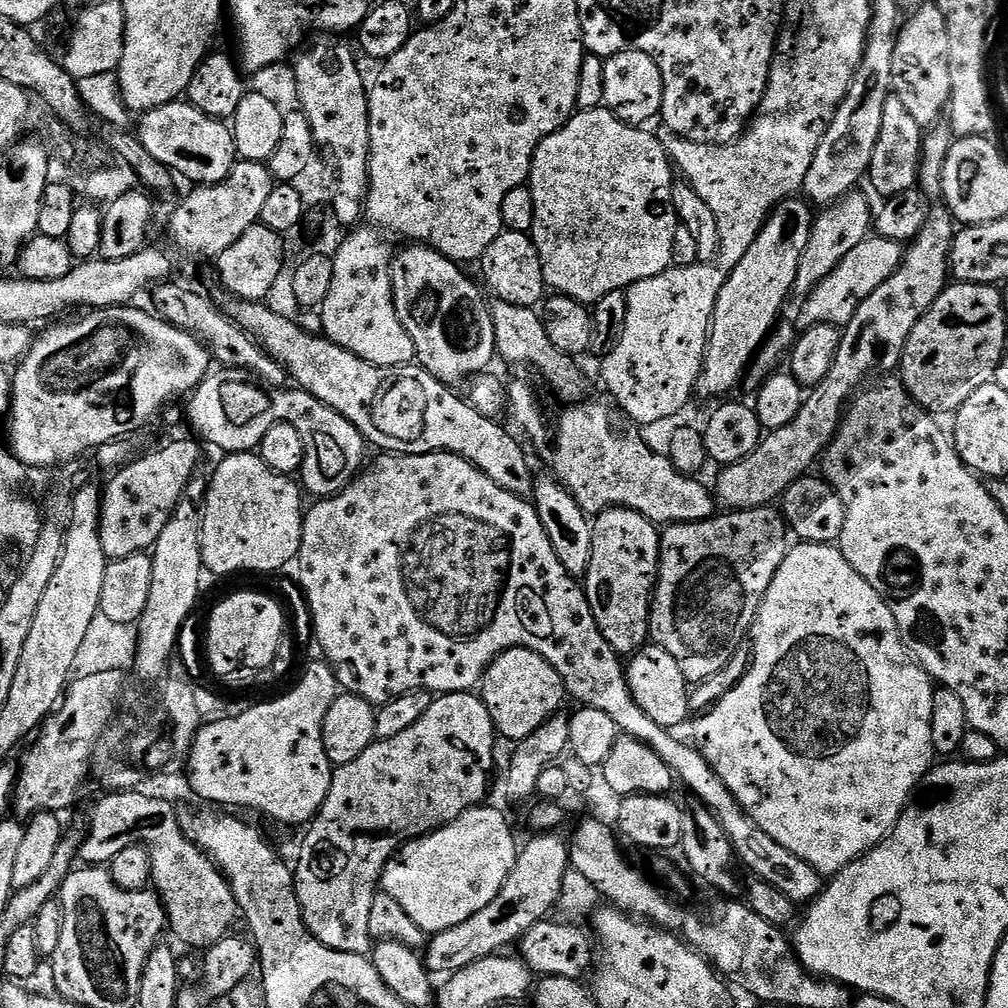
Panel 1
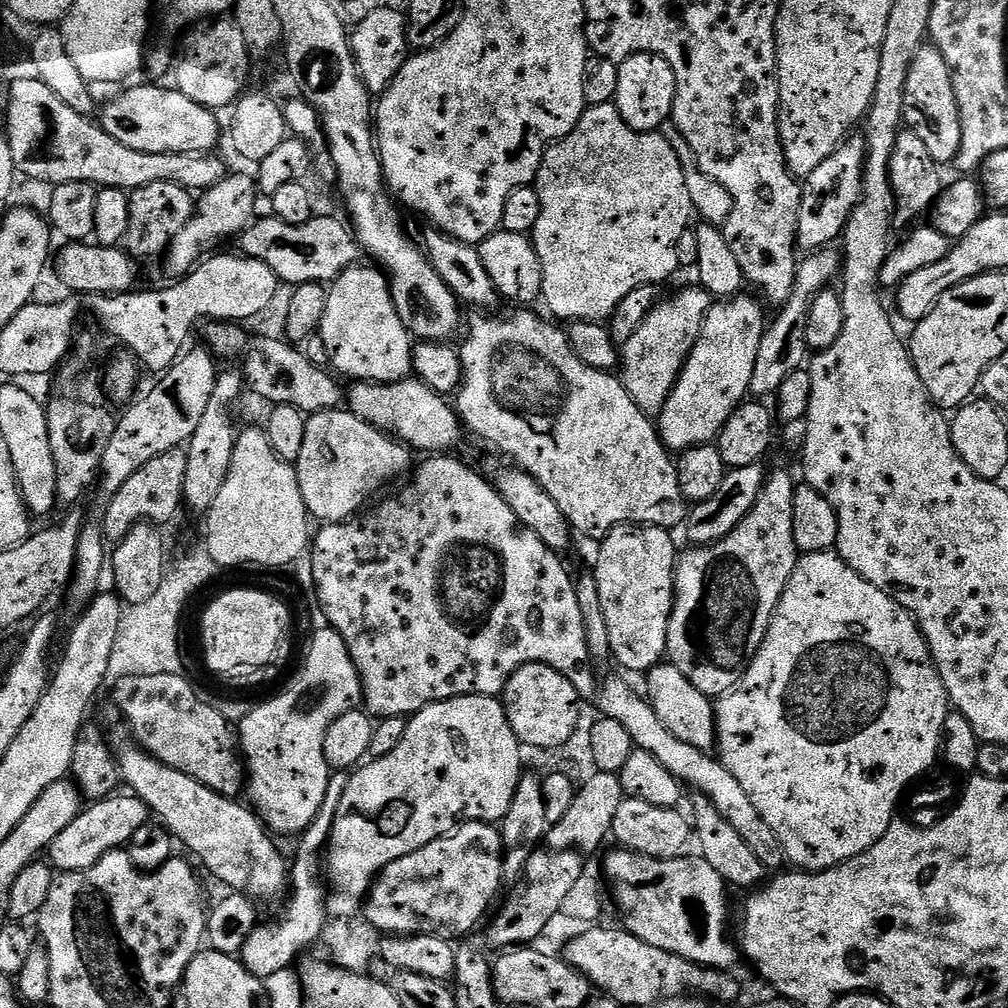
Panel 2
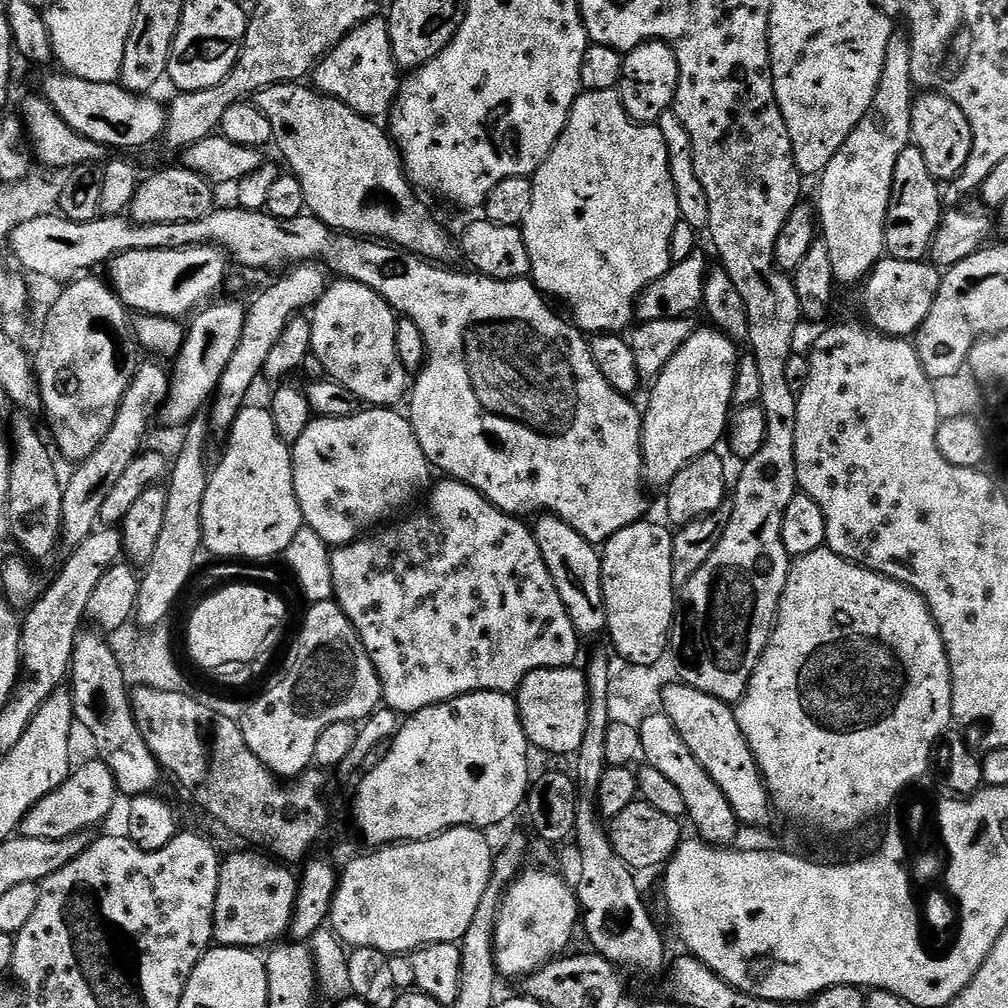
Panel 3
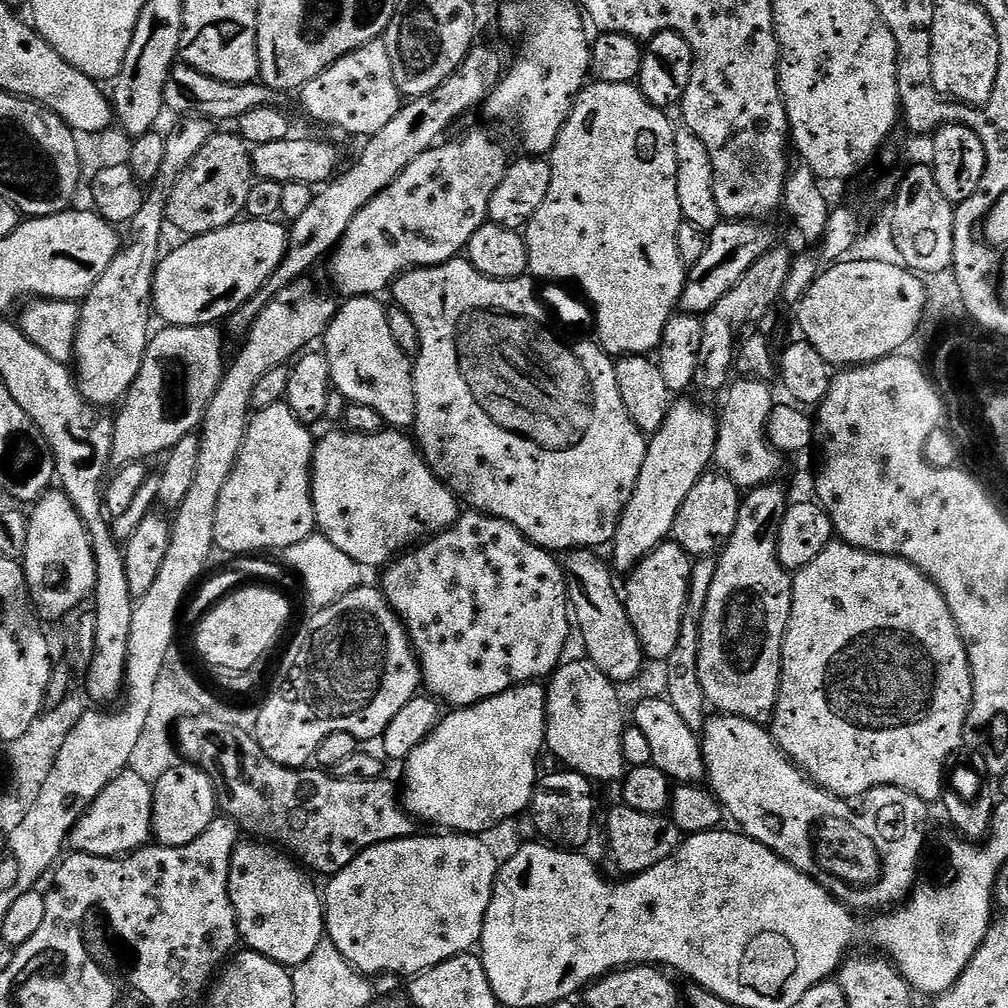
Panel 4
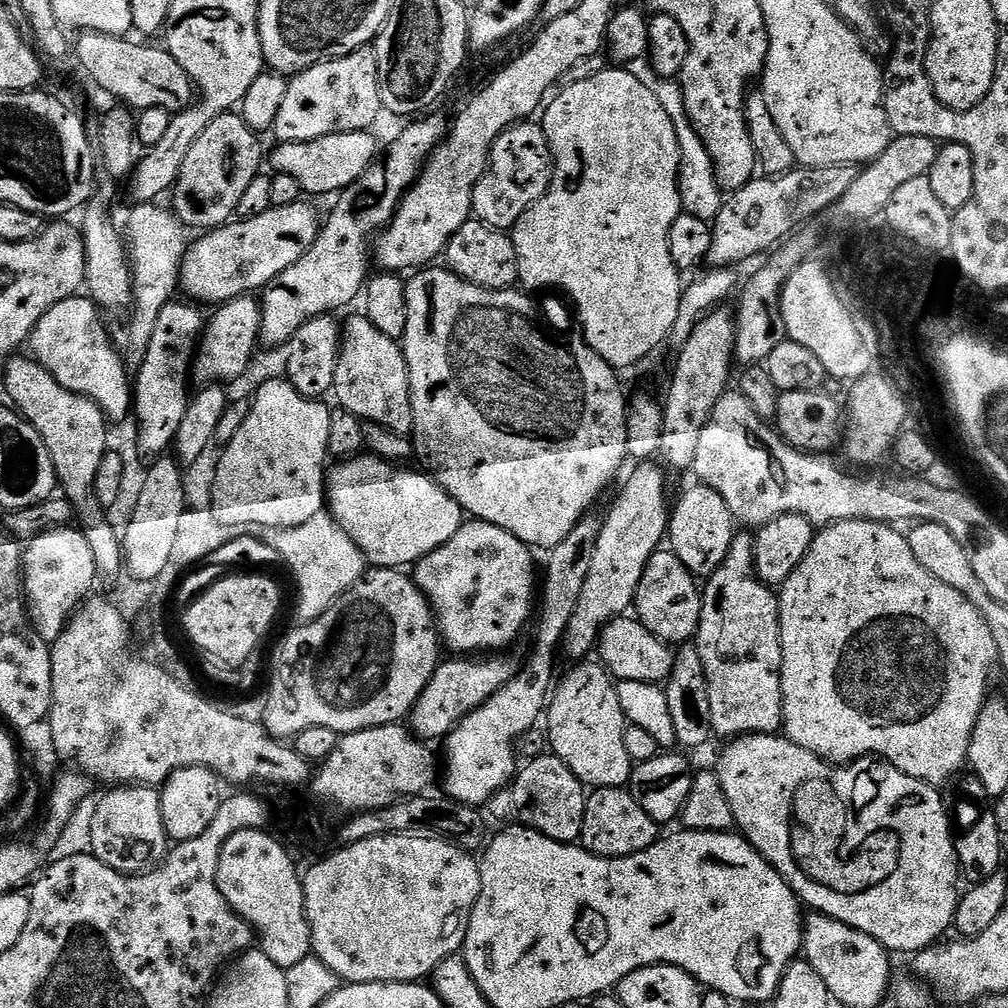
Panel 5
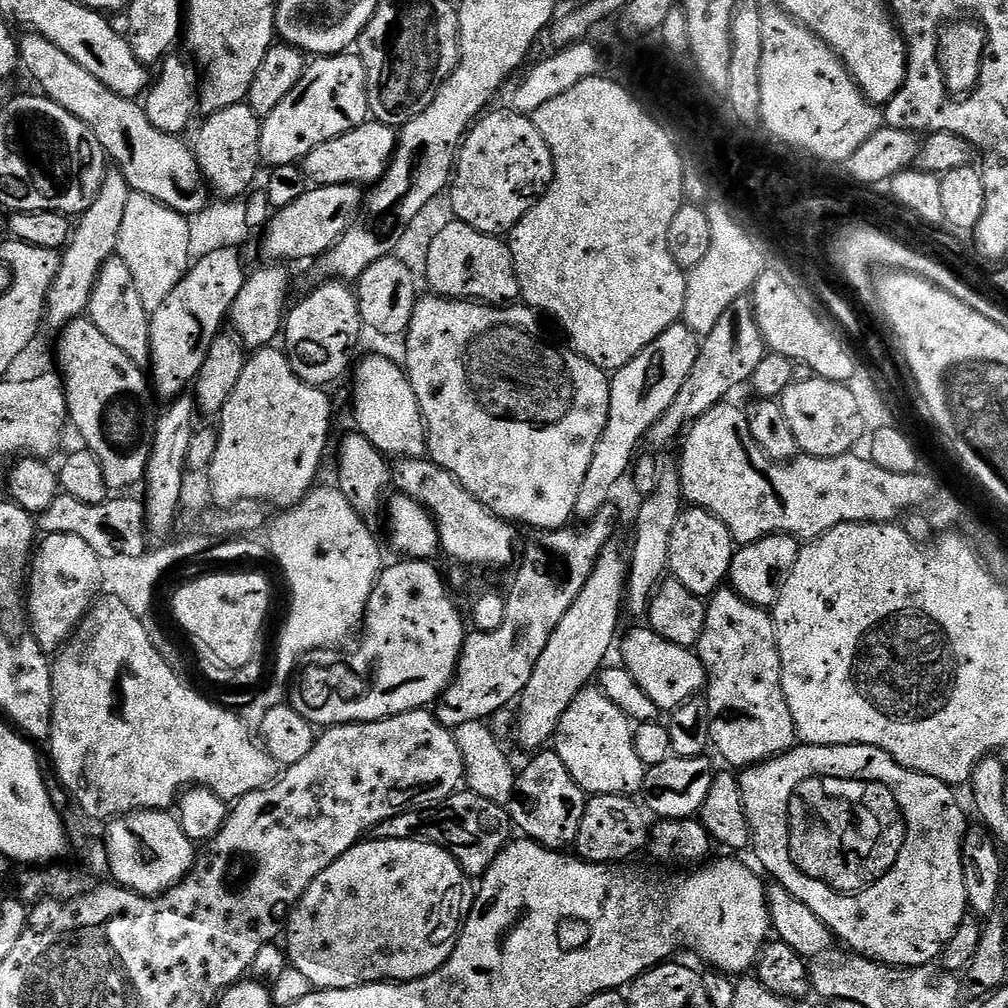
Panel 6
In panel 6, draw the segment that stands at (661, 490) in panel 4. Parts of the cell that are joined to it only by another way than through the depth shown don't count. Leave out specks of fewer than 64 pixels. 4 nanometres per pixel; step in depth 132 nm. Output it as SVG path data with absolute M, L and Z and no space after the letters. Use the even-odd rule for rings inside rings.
M609 546L602 550L602 554L598 558L598 562L594 566L592 571L592 577L586 582L586 586L582 586L582 594L578 594L578 598L574 598L574 606L570 606L570 610L566 610L566 614L562 614L562 622L558 622L558 626L554 626L554 634L550 634L550 642L546 642L546 650L542 650L542 654L538 658L538 662L534 666L534 670L530 674L530 682L526 682L523 692L518 697L518 705L520 704L520 713L516 716L516 740L524 748L532 748L531 750L540 750L545 747L544 744L555 737L559 727L562 714L566 714L566 710L570 706L570 702L574 702L574 698L578 695L582 689L589 687L597 679L598 673L601 668L605 667L606 661L604 660L608 656L608 651L613 651L614 645L618 640L618 632L616 636L616 627L620 624L620 608L622 607L626 598L625 590L628 578L628 562L625 553L615 552L615 547Z

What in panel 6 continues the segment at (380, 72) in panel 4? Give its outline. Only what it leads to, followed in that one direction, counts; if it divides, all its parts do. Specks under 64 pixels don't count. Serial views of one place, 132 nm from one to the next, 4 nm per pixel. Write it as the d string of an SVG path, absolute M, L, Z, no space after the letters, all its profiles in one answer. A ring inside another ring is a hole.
M341 54L339 56L322 56L313 59L305 67L302 78L268 116L263 117L260 126L260 158L269 169L287 164L300 164L314 146L322 142L330 142L330 138L338 138L350 130L354 130L369 119L368 111L368 79L366 66L360 61L359 55Z

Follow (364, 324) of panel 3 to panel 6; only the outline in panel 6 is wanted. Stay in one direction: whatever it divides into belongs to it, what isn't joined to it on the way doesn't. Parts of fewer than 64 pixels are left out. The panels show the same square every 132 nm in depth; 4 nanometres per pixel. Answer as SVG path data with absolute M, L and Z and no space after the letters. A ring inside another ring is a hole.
M368 356L356 368L356 385L352 388L352 408L356 411L358 432L373 443L387 458L423 457L428 451L428 427L418 406L418 398L408 381L407 371L384 356Z

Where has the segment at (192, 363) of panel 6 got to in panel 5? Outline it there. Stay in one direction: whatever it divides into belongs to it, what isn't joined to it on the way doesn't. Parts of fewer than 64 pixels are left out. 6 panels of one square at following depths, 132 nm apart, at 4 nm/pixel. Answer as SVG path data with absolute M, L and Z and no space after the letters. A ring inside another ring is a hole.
M171 300L162 308L146 358L134 376L132 416L136 418L136 448L148 460L167 453L175 443L190 399L186 380L190 378L192 361L204 329L202 310L189 301L178 301Z

